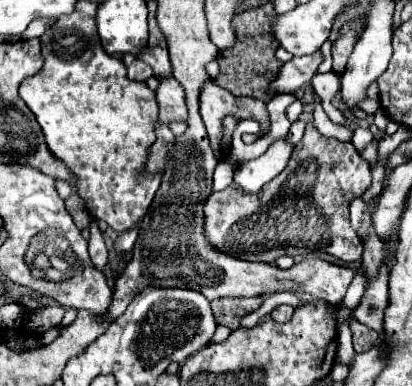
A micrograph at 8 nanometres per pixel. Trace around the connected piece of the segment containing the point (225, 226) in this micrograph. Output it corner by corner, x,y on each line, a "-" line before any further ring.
309,124
305,136
295,146
295,154
287,168
265,184
259,192
245,194
239,186
231,184
223,192
213,192
205,202
205,230
211,244
219,246
225,254
251,262
275,262
279,256
305,256
309,252
327,252
343,262
359,262
363,256
363,244
357,232
349,224
349,204
359,198
371,184
369,162
353,148
351,142
339,142
319,134

